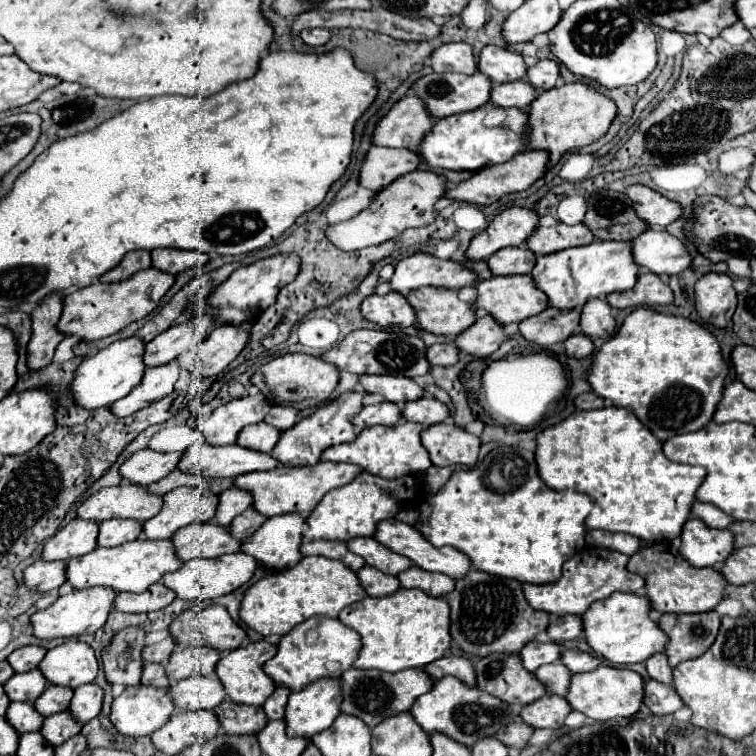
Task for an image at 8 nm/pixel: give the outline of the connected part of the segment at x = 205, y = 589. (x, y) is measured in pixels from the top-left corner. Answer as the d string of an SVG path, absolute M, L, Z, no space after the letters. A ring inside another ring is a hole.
M230 553L230 555L222 555L222 557L214 557L214 559L192 559L182 563L182 567L174 573L166 573L166 577L162 579L162 583L176 593L178 599L188 599L188 601L210 601L222 595L228 595L232 591L236 591L238 587L242 587L256 569L256 561L250 555L244 553Z

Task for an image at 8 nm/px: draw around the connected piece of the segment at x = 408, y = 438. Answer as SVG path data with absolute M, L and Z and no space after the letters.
M400 421L392 427L384 427L384 425L366 427L356 435L354 441L332 445L330 449L326 449L320 459L322 461L354 463L362 471L378 475L382 479L398 479L404 475L414 475L418 471L426 471L432 465L428 451L420 443L420 431L422 431L422 425L408 423L408 421Z

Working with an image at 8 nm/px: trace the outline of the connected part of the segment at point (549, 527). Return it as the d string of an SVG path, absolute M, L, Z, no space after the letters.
M502 445L490 451L476 467L456 469L452 477L446 481L446 485L428 501L424 501L424 505L420 507L420 519L414 523L414 527L434 547L450 545L468 555L472 567L478 571L496 577L516 579L520 583L546 585L558 581L564 561L574 557L574 553L584 547L584 519L588 517L590 507L592 497L584 493L572 489L554 491L546 487L544 481L540 481L538 477L532 451Z

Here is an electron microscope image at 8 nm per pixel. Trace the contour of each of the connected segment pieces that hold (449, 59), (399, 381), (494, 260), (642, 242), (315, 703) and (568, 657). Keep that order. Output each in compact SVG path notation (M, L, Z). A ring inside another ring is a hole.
M446 43L442 47L438 47L432 57L430 57L432 69L436 73L466 73L466 75L474 75L478 73L478 61L472 53L472 45L468 43Z
M360 375L360 387L364 393L382 395L394 405L404 405L424 395L424 389L414 379L394 375ZM394 397L398 401L394 401Z
M506 247L488 259L492 275L530 275L536 255L528 247Z
M646 229L634 237L632 257L642 271L650 271L656 275L676 275L690 267L690 255L684 241L668 235L666 231Z
M318 679L306 689L292 693L284 711L286 733L290 737L312 739L312 735L328 729L340 715L340 681Z
M562 649L560 663L566 665L572 673L582 673L582 671L592 671L600 665L600 661L584 651L578 649Z

